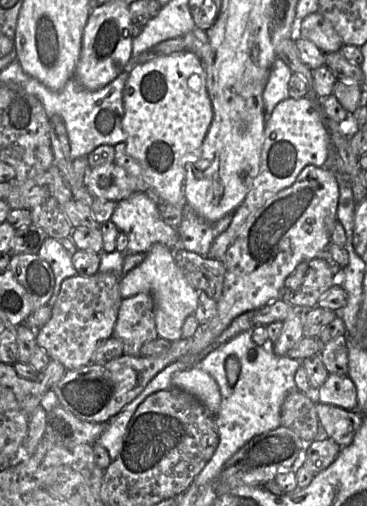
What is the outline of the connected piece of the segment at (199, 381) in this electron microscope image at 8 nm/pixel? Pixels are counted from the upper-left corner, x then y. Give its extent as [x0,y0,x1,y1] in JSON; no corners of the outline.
[171,366,221,416]

